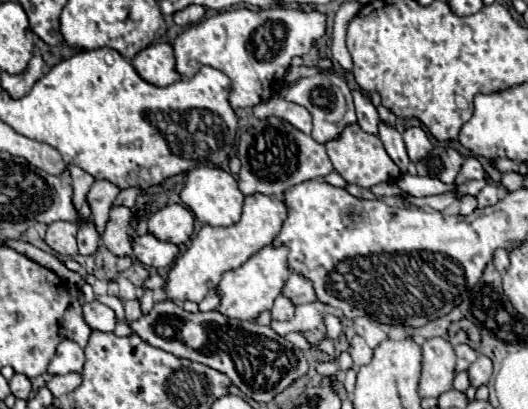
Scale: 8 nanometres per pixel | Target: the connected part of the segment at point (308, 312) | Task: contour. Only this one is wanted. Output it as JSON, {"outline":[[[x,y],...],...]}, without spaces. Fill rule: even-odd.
{"outline":[[[320,300],[310,302],[310,304],[302,304],[296,308],[296,316],[290,322],[278,322],[272,320],[270,328],[276,334],[288,334],[288,332],[304,332],[304,330],[316,330],[322,324],[324,318],[324,308],[326,304],[322,304]]]}

